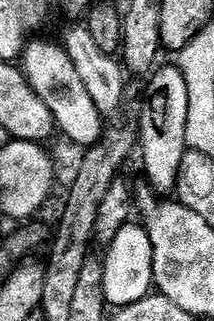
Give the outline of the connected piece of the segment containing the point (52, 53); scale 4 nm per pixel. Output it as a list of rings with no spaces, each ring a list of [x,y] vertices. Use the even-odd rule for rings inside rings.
[[[34,38],[26,43],[24,52],[19,60],[31,89],[51,109],[56,130],[61,131],[80,149],[94,147],[101,140],[101,132],[105,130],[106,120],[95,109],[95,101],[87,93],[83,80],[75,65],[71,65],[71,57],[67,57],[64,46],[60,42],[48,43],[45,39]]]

